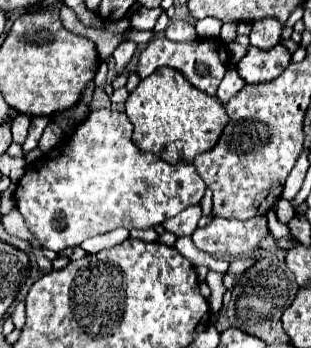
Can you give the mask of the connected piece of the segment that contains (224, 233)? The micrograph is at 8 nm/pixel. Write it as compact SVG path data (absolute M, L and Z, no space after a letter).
M215 216L205 228L193 232L197 248L209 254L241 256L259 248L259 242L269 236L267 216L255 216L253 220L225 220Z

